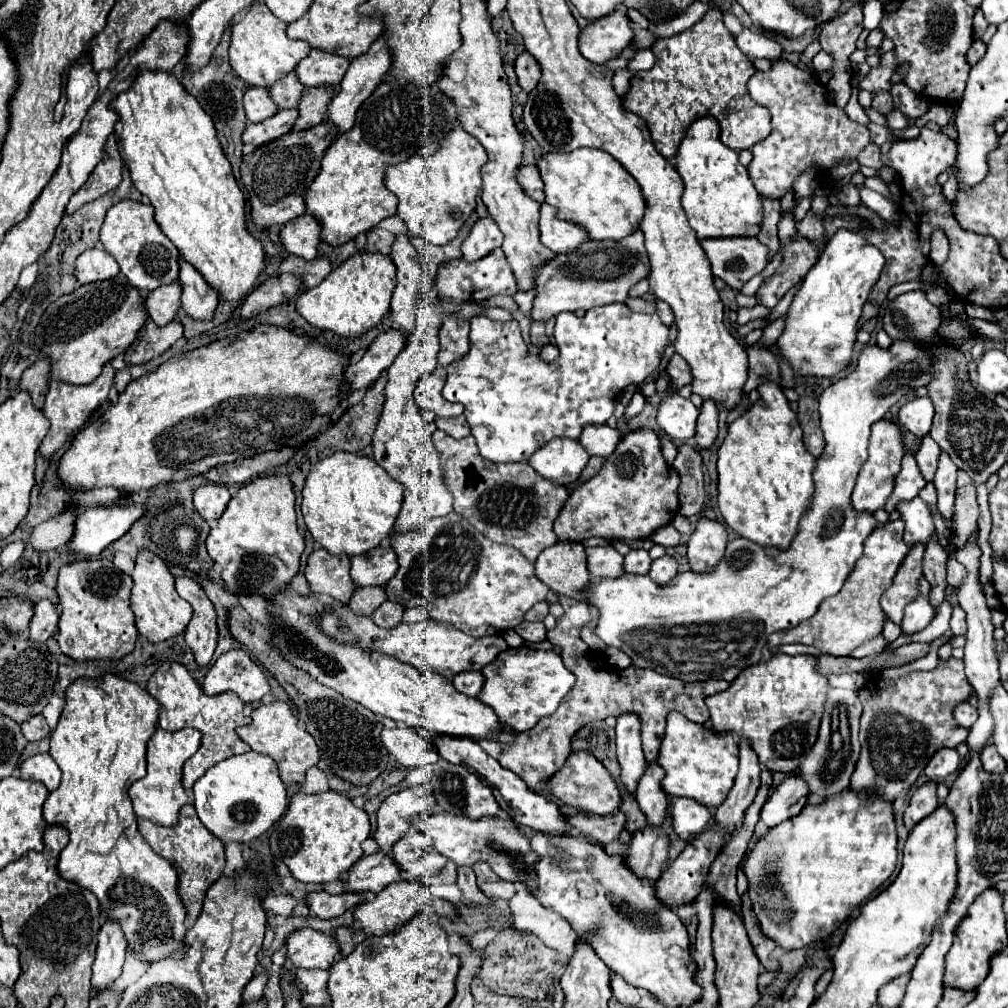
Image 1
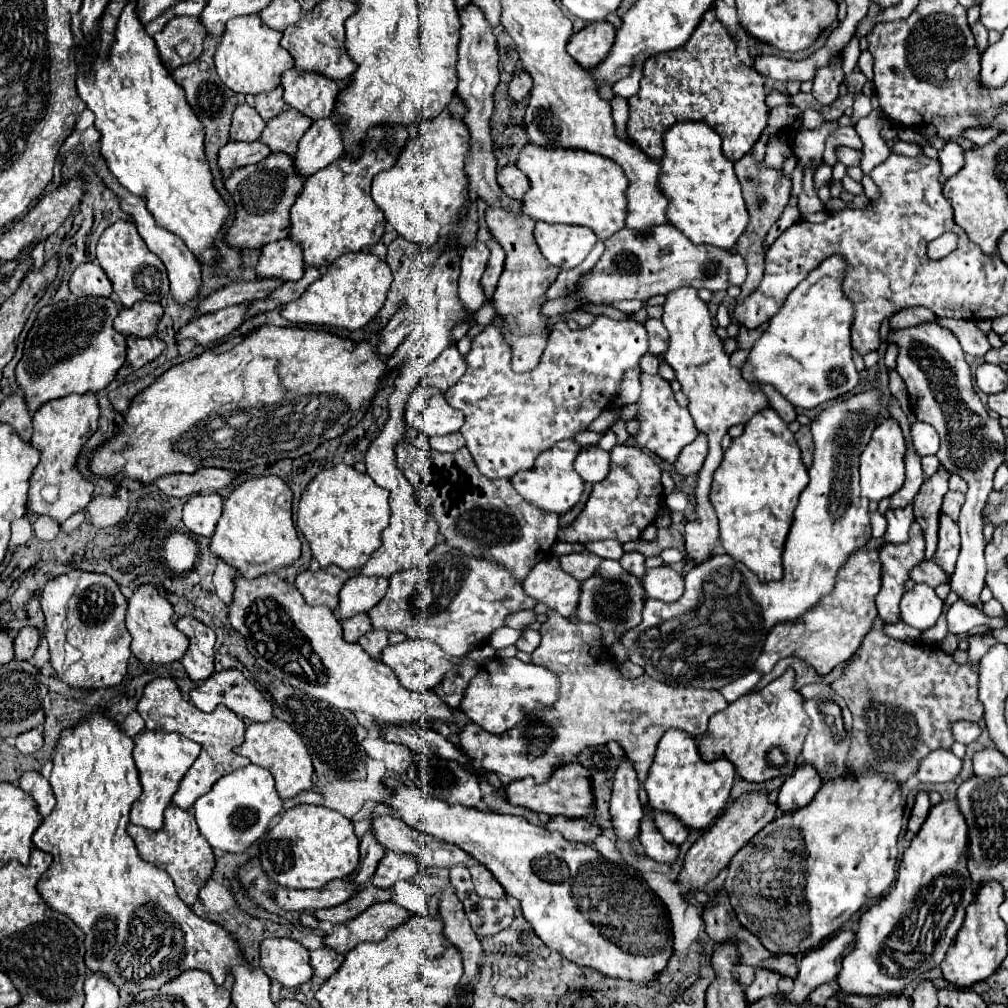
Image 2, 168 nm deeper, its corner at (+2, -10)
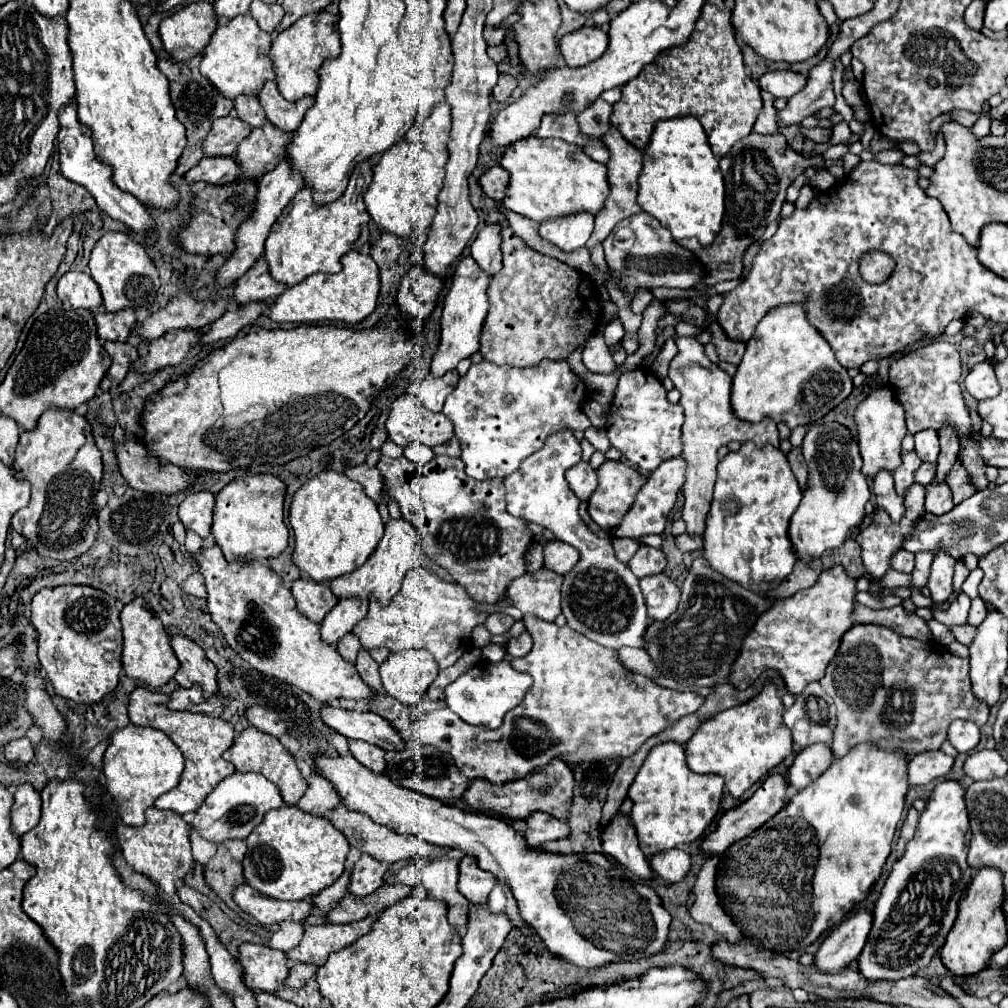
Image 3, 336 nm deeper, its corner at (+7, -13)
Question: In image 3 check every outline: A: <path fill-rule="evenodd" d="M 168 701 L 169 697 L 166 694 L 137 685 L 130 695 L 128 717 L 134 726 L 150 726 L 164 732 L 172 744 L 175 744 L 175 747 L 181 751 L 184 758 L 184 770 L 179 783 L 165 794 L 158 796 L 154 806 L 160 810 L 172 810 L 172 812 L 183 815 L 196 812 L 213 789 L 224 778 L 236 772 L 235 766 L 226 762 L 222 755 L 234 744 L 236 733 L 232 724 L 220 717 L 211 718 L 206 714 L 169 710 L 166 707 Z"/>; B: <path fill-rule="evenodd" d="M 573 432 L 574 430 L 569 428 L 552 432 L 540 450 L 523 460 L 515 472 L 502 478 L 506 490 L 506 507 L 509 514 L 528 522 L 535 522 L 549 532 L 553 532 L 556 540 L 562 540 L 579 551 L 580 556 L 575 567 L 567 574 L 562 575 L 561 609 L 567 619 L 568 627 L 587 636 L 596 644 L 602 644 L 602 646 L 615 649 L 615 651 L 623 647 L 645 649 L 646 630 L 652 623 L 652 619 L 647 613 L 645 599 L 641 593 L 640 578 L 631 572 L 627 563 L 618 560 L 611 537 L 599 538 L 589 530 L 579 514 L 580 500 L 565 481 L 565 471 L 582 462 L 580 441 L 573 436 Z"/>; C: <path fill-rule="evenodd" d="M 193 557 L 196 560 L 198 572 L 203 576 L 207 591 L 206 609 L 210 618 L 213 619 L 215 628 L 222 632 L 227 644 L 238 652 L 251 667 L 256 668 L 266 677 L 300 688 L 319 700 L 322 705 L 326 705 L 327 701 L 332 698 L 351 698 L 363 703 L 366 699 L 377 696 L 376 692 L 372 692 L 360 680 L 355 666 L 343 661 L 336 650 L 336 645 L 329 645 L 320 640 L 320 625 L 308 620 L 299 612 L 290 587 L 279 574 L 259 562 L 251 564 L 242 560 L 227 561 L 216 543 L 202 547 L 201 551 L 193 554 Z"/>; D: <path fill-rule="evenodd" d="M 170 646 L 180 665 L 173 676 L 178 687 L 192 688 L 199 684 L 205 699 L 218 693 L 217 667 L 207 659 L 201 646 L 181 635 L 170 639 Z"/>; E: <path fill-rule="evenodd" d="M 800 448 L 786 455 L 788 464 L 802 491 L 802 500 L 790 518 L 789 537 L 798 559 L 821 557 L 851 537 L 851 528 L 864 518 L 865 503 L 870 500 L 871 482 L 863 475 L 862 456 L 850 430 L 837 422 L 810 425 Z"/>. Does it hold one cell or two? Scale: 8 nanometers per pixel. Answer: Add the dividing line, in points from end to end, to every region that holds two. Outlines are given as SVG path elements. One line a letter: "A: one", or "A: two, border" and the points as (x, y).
A: one
B: one
C: one
D: one
E: two, border (802, 447), (801, 453), (807, 467), (804, 491)

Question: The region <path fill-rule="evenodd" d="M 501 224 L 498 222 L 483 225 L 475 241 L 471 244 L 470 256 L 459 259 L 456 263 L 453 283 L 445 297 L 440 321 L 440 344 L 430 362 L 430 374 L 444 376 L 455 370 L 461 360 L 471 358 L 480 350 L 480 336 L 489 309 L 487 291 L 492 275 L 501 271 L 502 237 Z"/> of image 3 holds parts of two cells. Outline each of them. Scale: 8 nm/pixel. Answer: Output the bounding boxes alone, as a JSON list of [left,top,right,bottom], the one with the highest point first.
[[470,222,502,275],[430,256,491,376]]

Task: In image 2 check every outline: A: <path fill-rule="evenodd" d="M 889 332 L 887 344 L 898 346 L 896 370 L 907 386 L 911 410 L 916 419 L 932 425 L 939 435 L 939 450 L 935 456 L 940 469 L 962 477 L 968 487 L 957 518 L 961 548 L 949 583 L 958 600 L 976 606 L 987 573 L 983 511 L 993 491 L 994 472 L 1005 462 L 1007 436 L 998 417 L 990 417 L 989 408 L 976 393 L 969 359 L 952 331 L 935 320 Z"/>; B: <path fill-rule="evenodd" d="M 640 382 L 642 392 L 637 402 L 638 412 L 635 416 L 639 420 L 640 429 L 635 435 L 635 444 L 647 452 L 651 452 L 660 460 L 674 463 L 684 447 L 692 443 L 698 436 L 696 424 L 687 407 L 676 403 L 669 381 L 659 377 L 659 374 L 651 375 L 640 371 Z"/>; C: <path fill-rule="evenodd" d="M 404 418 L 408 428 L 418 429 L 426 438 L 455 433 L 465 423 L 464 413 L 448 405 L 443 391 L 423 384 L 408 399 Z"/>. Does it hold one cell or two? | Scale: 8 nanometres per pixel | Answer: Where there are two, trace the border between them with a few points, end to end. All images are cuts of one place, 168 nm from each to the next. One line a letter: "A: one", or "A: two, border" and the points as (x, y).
A: one
B: one
C: one

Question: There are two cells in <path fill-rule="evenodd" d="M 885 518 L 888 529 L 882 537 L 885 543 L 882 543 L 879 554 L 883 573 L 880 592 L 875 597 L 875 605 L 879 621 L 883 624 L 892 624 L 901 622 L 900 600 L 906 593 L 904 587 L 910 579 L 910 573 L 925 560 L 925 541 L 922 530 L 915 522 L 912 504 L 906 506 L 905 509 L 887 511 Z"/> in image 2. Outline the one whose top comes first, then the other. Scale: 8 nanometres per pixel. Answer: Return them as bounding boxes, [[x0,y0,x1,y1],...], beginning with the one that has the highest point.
[[882,504,915,544],[875,522,925,624]]

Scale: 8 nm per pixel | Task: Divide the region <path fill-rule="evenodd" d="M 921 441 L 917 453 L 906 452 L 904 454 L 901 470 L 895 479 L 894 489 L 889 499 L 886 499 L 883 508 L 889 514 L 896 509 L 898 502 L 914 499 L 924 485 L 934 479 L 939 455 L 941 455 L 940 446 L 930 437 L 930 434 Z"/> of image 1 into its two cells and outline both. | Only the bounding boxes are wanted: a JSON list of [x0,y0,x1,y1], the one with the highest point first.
[[915,434,941,482],[885,452,926,513]]

